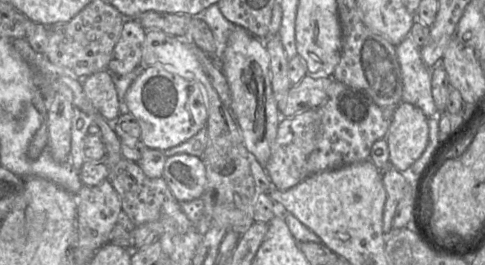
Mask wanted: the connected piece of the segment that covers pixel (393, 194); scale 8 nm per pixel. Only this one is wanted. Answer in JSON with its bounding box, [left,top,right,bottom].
[379,161,407,233]

